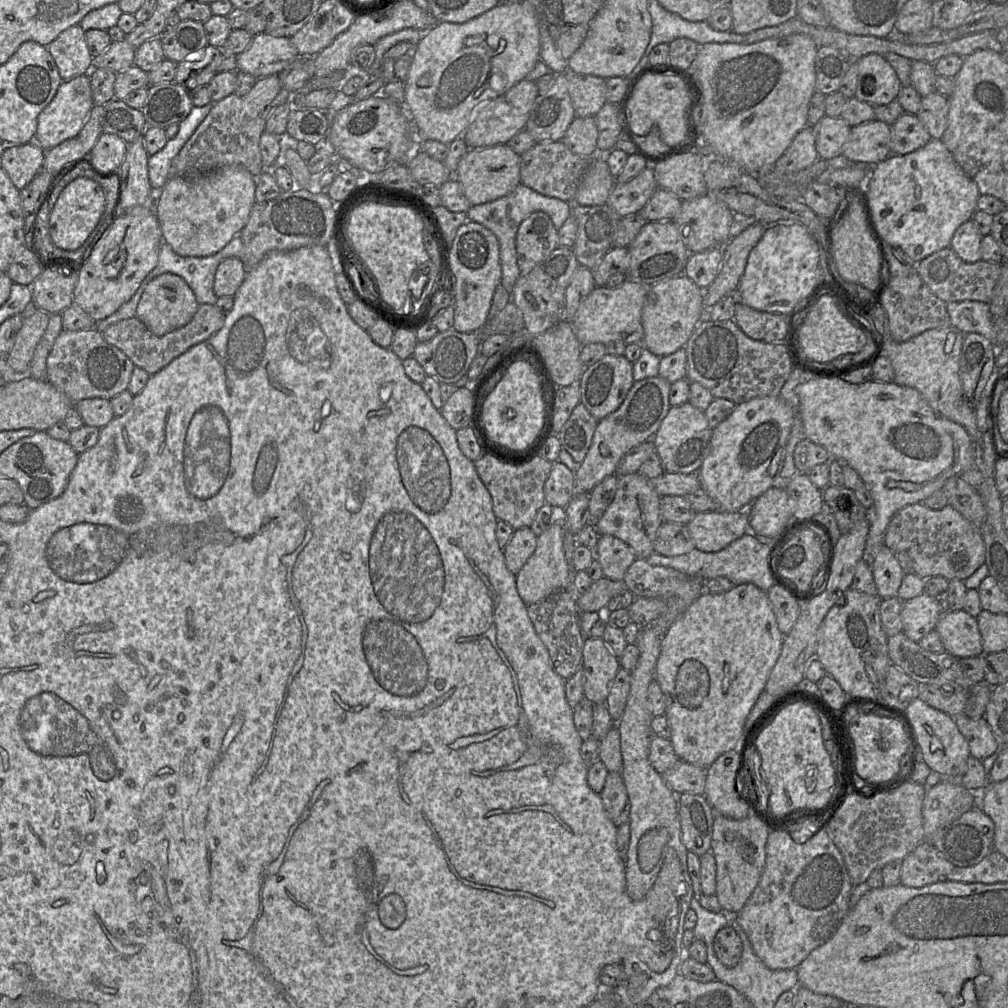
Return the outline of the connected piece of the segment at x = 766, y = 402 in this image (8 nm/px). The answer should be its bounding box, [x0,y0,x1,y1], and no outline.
[697,395,795,511]

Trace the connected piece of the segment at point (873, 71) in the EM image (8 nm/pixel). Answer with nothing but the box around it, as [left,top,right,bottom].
[854,53,902,106]

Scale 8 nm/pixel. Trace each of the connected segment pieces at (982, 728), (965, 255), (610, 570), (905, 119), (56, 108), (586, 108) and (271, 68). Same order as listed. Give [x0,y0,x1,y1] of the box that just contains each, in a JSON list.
[[952,714,1001,760],[950,219,983,262],[595,535,637,580],[890,113,930,154],[32,74,93,151],[565,69,606,117],[237,32,298,78]]

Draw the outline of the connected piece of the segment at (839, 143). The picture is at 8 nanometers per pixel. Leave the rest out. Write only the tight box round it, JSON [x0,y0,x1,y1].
[812,115,851,160]

